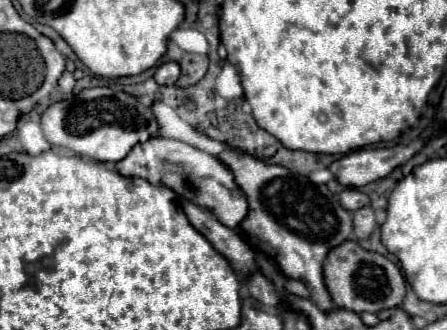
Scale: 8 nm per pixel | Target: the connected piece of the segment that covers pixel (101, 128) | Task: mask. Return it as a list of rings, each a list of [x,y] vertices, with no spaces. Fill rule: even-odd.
[[[93,87],[81,91],[75,99],[57,101],[41,115],[41,129],[51,145],[67,147],[81,157],[95,161],[121,161],[135,143],[143,143],[159,133],[157,119],[133,95],[113,91],[109,87]]]

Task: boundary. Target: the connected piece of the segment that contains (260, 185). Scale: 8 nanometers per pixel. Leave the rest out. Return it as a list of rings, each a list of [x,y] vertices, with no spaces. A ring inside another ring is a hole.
[[[227,147],[219,153],[219,159],[229,167],[235,175],[235,183],[243,189],[249,213],[241,221],[239,231],[245,241],[259,253],[275,259],[279,269],[289,277],[303,281],[311,293],[311,299],[317,303],[319,309],[329,311],[335,305],[323,283],[323,259],[329,249],[341,245],[349,239],[353,229],[353,219],[347,209],[341,207],[339,197],[333,195],[325,185],[313,185],[303,177],[303,197],[301,197],[301,183],[297,175],[281,165],[269,165],[237,147]],[[259,233],[259,243],[257,243]],[[317,235],[317,241],[315,241]]]

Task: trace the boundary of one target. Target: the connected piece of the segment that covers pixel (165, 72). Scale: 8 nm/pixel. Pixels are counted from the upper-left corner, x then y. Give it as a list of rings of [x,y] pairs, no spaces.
[[[173,61],[159,65],[157,71],[155,71],[155,81],[159,85],[175,85],[177,79],[179,79],[179,65],[173,63]]]

